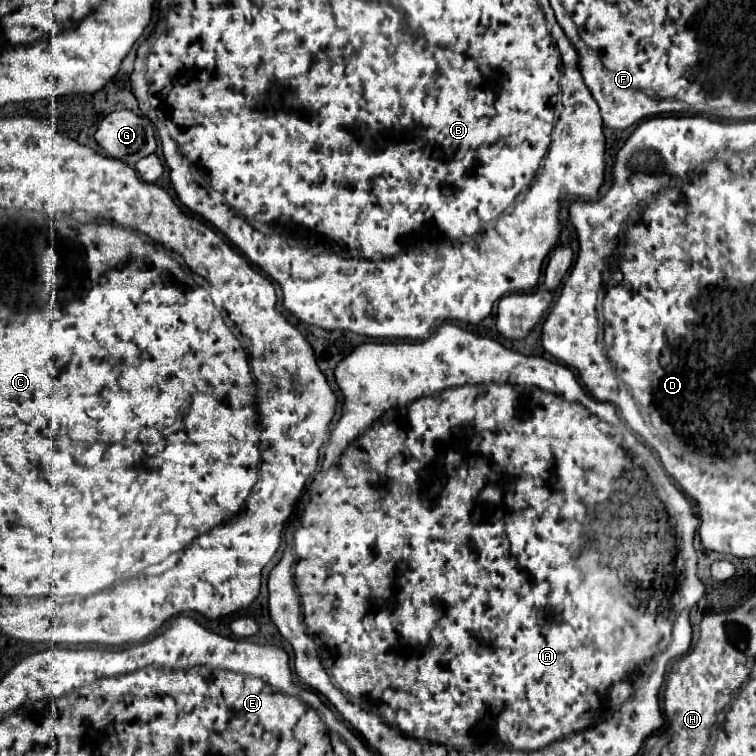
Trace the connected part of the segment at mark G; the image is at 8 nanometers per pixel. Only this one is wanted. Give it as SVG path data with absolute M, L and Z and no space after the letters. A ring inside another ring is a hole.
M130 110L108 114L96 130L96 142L108 152L108 156L124 160L130 166L158 148L152 122Z

